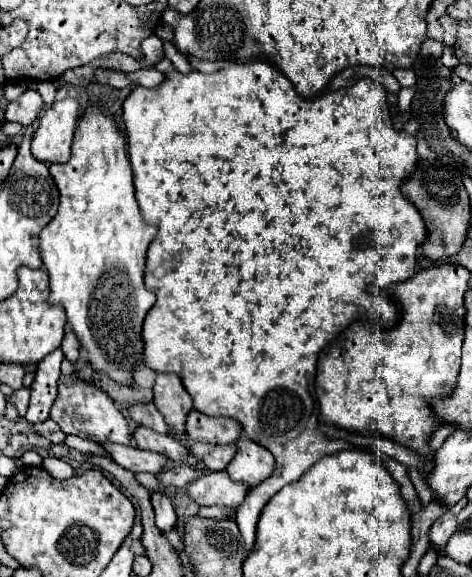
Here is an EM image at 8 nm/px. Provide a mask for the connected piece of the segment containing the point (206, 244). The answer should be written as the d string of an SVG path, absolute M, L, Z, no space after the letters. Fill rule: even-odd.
M167 58L160 60L154 68L165 74L165 80L155 88L137 86L123 102L123 122L127 130L129 154L135 172L137 202L141 206L145 222L157 226L157 236L153 238L147 250L147 266L145 266L145 286L157 296L157 302L153 310L147 312L147 318L143 322L143 342L145 342L143 362L155 372L179 374L185 390L193 398L195 410L207 416L229 416L237 420L243 428L243 434L249 440L263 444L275 456L277 466L273 476L269 476L255 490L251 490L243 506L237 508L235 522L239 524L239 530L243 534L245 550L251 552L255 542L257 520L269 498L289 482L299 480L321 456L354 448L344 440L329 440L327 436L319 434L319 424L317 424L319 414L315 414L317 398L313 390L315 364L319 352L355 320L381 318L379 320L381 328L387 330L393 328L401 316L401 312L385 292L371 294L369 288L371 286L387 288L391 282L407 280L417 266L415 254L419 242L423 242L425 238L425 226L415 206L411 206L411 202L407 202L407 198L399 194L399 182L411 170L415 170L415 162L419 158L415 148L417 140L415 136L409 136L407 132L393 128L387 91L371 78L363 78L349 88L323 92L307 100L295 92L295 86L283 72L279 72L275 66L263 60L255 60L251 64L231 64L215 74L203 74L197 70L181 74L173 68L171 60Z

